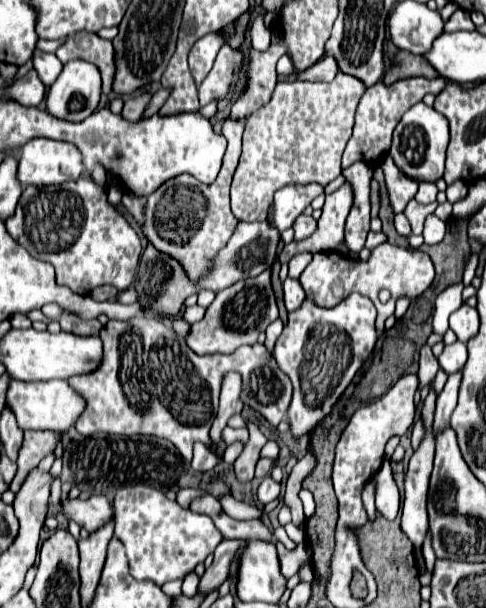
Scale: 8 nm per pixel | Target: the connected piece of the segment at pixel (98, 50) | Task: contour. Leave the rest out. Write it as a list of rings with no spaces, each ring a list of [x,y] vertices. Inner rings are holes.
[[[78,32],[70,36],[58,50],[56,56],[62,64],[74,58],[88,60],[96,64],[102,72],[102,92],[110,94],[112,92],[112,80],[116,74],[116,64],[114,64],[114,48],[110,40],[100,38],[98,34],[90,32]]]

